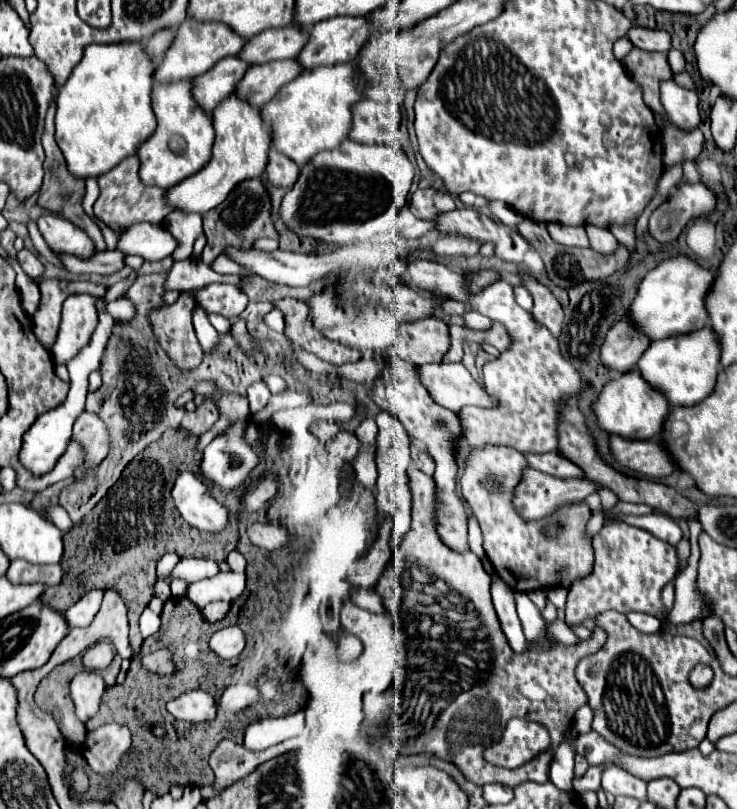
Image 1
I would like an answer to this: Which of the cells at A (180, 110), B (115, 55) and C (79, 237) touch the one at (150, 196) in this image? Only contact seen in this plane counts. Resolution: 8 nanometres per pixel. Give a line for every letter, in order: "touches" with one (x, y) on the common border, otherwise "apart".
A: touches (142, 181)
B: touches (115, 165)
C: apart

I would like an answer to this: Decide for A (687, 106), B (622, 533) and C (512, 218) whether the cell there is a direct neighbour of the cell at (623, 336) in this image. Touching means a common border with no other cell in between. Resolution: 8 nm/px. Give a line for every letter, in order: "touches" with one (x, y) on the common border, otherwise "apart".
A: apart
B: apart
C: apart

